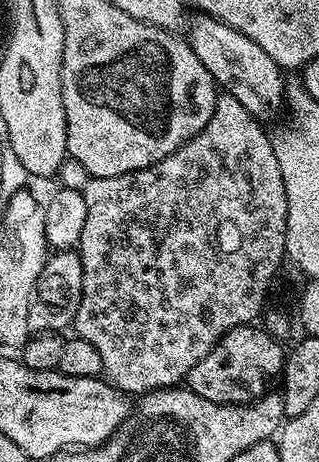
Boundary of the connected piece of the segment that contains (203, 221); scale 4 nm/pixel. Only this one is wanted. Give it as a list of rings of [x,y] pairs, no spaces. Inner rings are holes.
[[[221,93],[216,99],[214,116],[188,142],[183,142],[173,154],[158,160],[150,168],[130,172],[113,178],[93,178],[84,171],[82,164],[66,160],[60,165],[58,182],[66,189],[83,191],[86,202],[86,224],[78,243],[78,253],[82,260],[82,300],[78,304],[75,333],[82,340],[94,344],[98,357],[102,360],[102,377],[115,390],[125,396],[143,396],[151,390],[176,388],[187,379],[190,368],[202,360],[218,344],[226,332],[239,326],[255,323],[265,313],[264,301],[272,286],[272,277],[286,262],[286,184],[282,184],[282,172],[278,169],[278,156],[274,156],[272,138],[263,130],[261,119],[256,118],[234,96]]]

